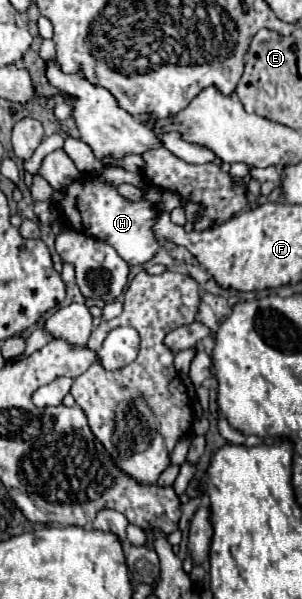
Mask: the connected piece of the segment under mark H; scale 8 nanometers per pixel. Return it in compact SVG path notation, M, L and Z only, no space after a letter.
M80 177L66 189L66 197L62 205L58 207L62 215L66 215L72 229L78 229L90 237L96 237L100 241L110 243L118 255L128 265L140 265L154 257L160 243L154 239L150 227L154 225L158 211L148 201L136 201L130 203L122 199L116 191L116 187L104 185L98 177Z

